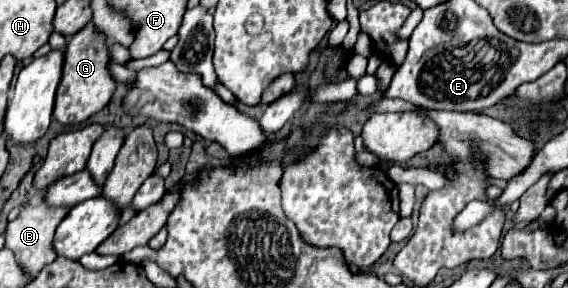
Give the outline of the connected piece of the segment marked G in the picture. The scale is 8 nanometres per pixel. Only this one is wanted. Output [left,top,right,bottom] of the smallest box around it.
[53,23,115,125]

